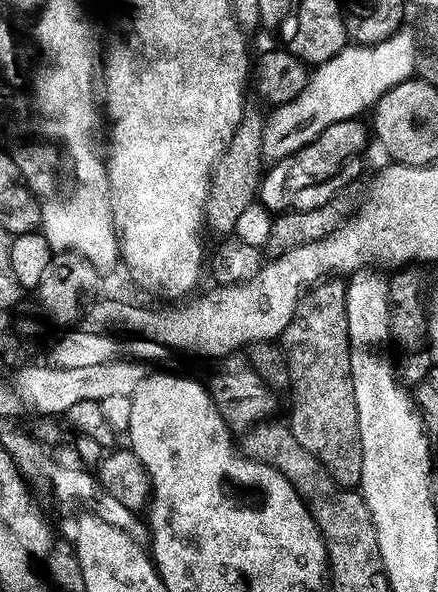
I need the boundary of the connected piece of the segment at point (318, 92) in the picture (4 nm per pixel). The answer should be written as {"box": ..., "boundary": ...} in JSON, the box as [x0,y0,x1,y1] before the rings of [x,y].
{"box":[262,30,418,162],"boundary":[[[399,30],[379,44],[347,46],[336,58],[317,65],[311,71],[304,90],[292,102],[279,104],[271,116],[265,117],[262,155],[277,162],[316,139],[328,126],[341,120],[361,117],[362,111],[373,109],[377,100],[398,83],[411,79],[416,72],[418,41],[413,31]]]}

